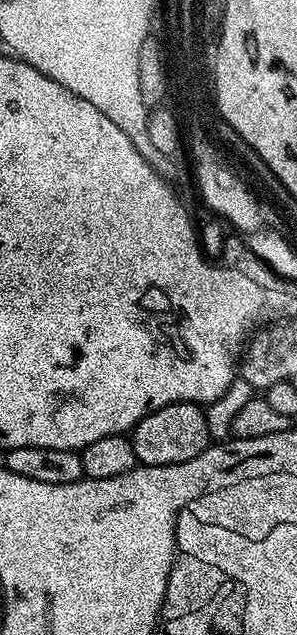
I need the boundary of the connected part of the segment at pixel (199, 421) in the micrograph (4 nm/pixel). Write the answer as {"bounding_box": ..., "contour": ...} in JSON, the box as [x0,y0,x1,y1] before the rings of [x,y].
{"bounding_box":[129,402,213,466],"contour":[[[178,402],[169,404],[157,412],[147,414],[136,424],[134,430],[130,431],[129,437],[133,444],[136,463],[144,466],[164,466],[165,464],[181,464],[185,460],[193,460],[205,452],[207,446],[212,445],[213,439],[209,432],[207,423],[207,412],[202,405],[194,402]]]}

